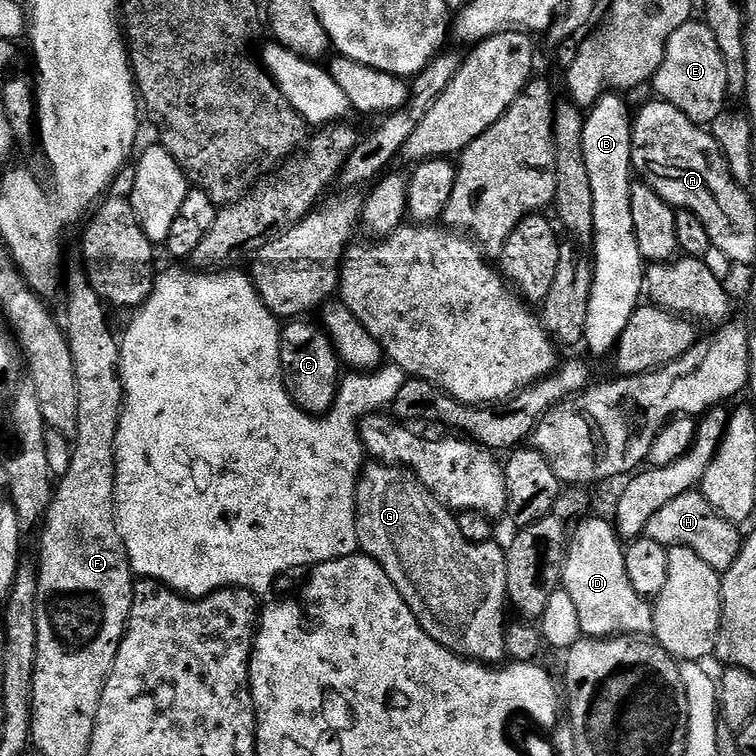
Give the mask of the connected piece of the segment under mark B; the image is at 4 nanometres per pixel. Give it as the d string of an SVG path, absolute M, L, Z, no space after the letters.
M605 94L603 98L597 102L593 108L587 109L584 118L584 129L582 130L582 155L586 158L586 175L590 178L590 190L594 193L594 230L590 241L591 247L596 247L596 265L590 269L592 278L592 289L590 290L590 306L586 310L586 330L584 331L583 343L588 344L588 348L596 356L604 356L615 349L617 342L622 338L622 330L626 330L626 322L630 322L630 318L636 313L637 308L642 304L642 293L644 292L644 269L646 261L642 258L642 254L638 250L638 238L634 238L634 214L630 214L630 194L632 193L632 185L634 183L634 173L632 171L632 121L630 108L628 112L628 104L623 95Z

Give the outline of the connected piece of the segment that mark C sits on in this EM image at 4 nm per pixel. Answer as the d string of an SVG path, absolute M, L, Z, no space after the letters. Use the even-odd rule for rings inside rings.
M292 318L280 329L280 369L286 390L290 398L303 412L309 412L312 416L323 416L332 408L336 401L336 389L340 387L342 379L342 361L336 355L336 346L328 337L327 332L319 323L311 324L308 318Z

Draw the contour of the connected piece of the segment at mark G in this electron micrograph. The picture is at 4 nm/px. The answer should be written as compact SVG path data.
M369 463L361 471L360 480L356 483L356 537L360 543L359 551L363 555L369 556L374 562L378 562L378 566L382 566L382 570L386 570L390 582L394 582L394 586L398 590L398 594L402 594L406 606L410 606L410 610L418 618L422 630L426 630L426 634L430 634L430 638L434 638L434 642L446 646L446 650L450 650L466 660L479 660L482 664L496 666L508 656L506 638L504 637L504 629L506 627L504 608L506 612L506 609L509 607L508 587L506 586L505 549L501 545L499 548L496 542L486 544L466 542L466 538L462 538L462 530L458 530L456 517L457 513L449 508L447 504L443 504L414 473L395 464Z

